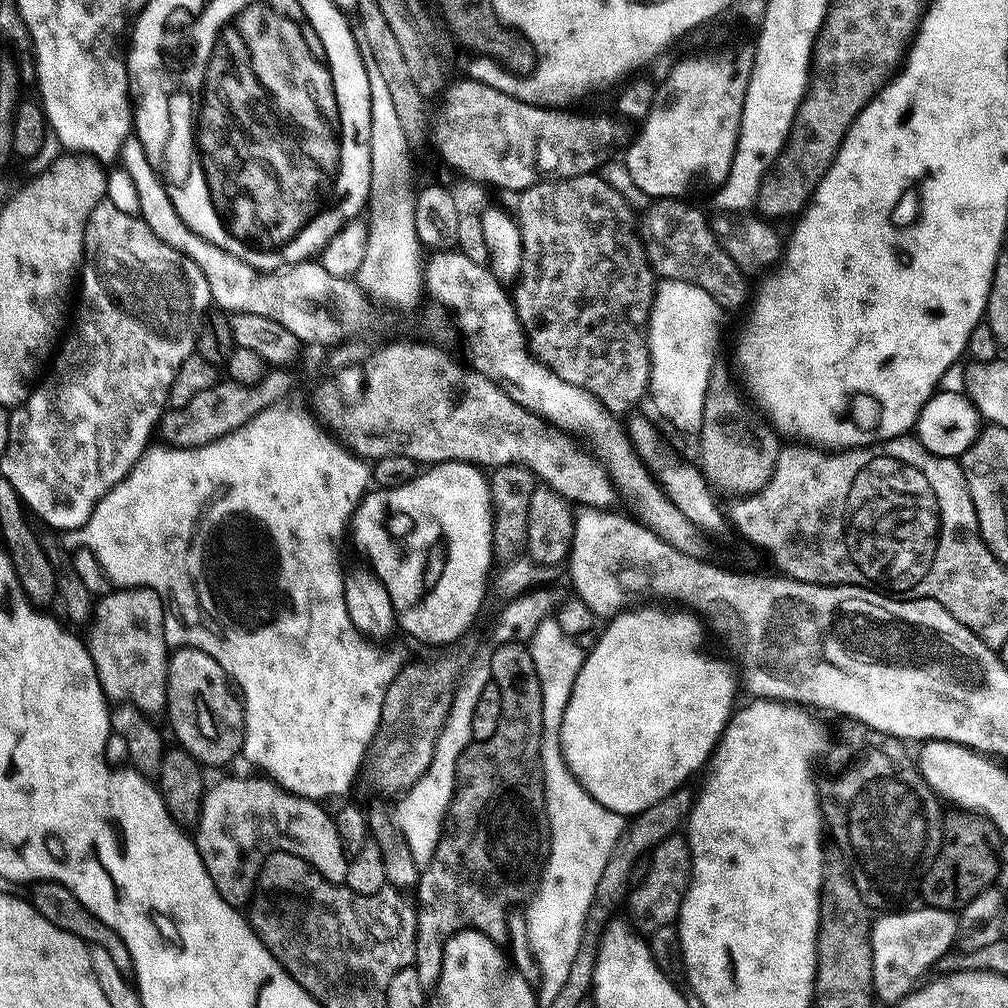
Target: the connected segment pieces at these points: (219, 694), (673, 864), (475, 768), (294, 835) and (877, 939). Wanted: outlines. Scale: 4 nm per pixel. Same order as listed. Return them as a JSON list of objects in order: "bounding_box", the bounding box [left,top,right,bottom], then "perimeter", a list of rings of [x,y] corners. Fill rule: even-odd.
[{"bounding_box":[166,648,244,765],"perimeter":[[[177,648],[168,658],[168,703],[166,717],[172,723],[172,732],[183,751],[188,752],[201,765],[228,764],[241,755],[244,746],[244,706],[241,697],[234,691],[228,675],[202,650]]]},{"bounding_box":[626,834,692,934],"perimeter":[[[668,834],[652,849],[652,861],[648,864],[648,873],[640,880],[640,885],[633,887],[626,897],[628,916],[644,931],[650,934],[656,928],[672,924],[679,917],[680,907],[688,889],[692,875],[692,851],[683,835]]]},{"bounding_box":[414,642,544,986],"perimeter":[[[511,642],[497,644],[492,649],[493,661],[490,670],[492,671],[491,683],[498,686],[498,694],[502,694],[502,718],[498,718],[498,730],[490,734],[485,740],[473,740],[468,749],[458,758],[456,767],[456,789],[452,795],[452,801],[444,818],[444,830],[440,834],[440,841],[436,847],[432,860],[421,871],[418,893],[420,892],[420,904],[416,908],[416,962],[414,967],[418,970],[418,978],[426,986],[433,985],[440,976],[440,959],[444,957],[444,943],[447,942],[455,932],[471,930],[481,932],[483,936],[497,942],[504,942],[508,936],[508,907],[511,904],[523,905],[529,899],[530,893],[535,889],[542,871],[542,844],[540,848],[540,832],[542,836],[542,824],[536,821],[536,812],[543,813],[544,806],[544,774],[542,761],[540,759],[540,739],[543,732],[543,698],[542,687],[539,685],[538,673],[535,670],[534,659],[531,658],[529,649],[523,643]]]},{"bounding_box":[194,779,341,906],"perimeter":[[[271,779],[264,780],[224,780],[207,789],[204,805],[200,811],[200,822],[194,829],[194,843],[200,851],[202,862],[226,903],[233,906],[247,905],[253,888],[256,887],[256,873],[264,859],[272,852],[292,852],[300,856],[307,864],[320,866],[324,852],[341,851],[340,839],[334,828],[331,815],[320,812],[321,805],[315,800],[306,800],[302,796],[293,796]]]},{"bounding_box":[870,906,958,1005],"perimeter":[[[919,906],[913,912],[884,916],[870,928],[872,941],[872,987],[877,1001],[899,1005],[917,987],[920,975],[952,948],[958,937],[958,920],[949,909]]]}]

